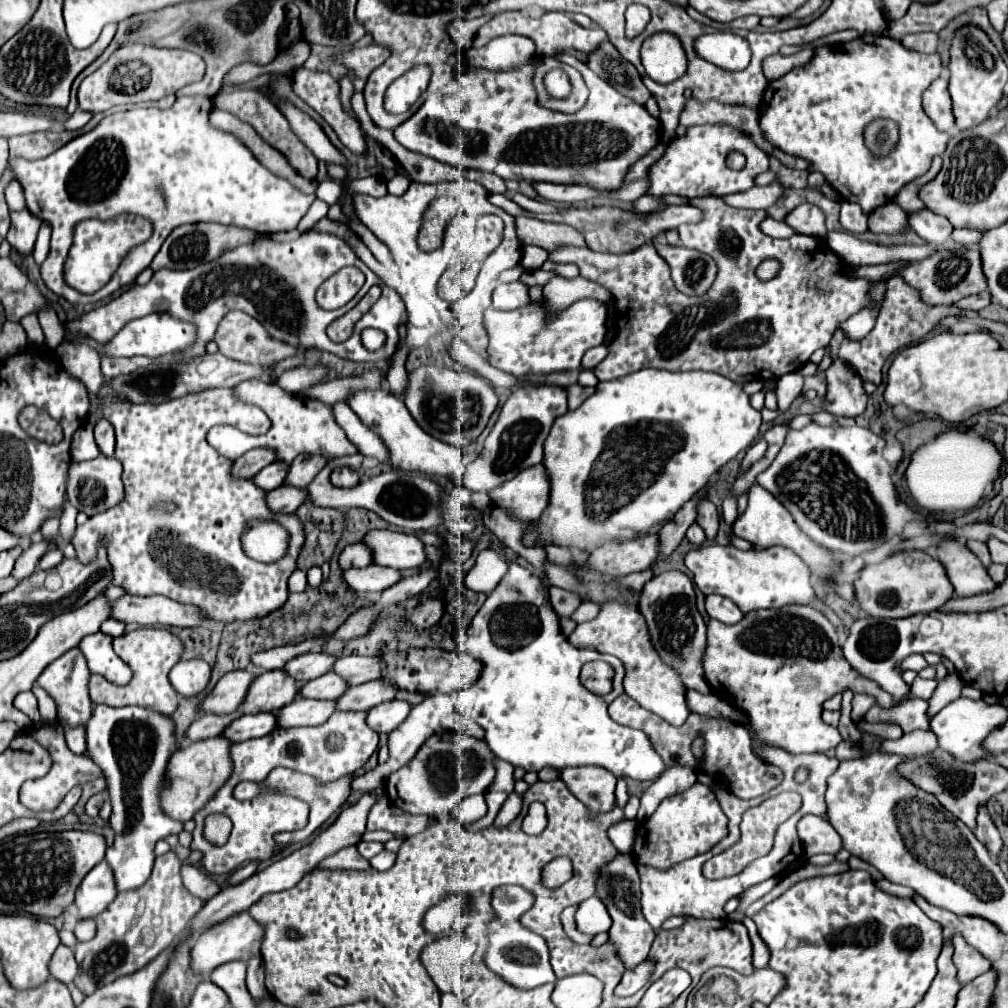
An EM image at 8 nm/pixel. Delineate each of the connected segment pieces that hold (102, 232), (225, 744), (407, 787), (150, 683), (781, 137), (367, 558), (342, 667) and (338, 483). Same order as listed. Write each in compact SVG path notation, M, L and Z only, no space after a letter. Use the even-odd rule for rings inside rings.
M120 215L114 221L82 221L76 231L74 231L74 243L70 247L68 253L68 261L64 267L64 277L66 283L82 293L94 293L100 287L104 287L104 283L110 281L110 277L114 275L114 271L118 269L120 261L126 257L126 253L144 243L152 233L152 225L142 219L142 217L128 217L128 215Z
M212 737L198 743L188 743L184 747L178 747L172 753L172 759L168 759L168 775L164 783L164 791L160 793L160 809L172 817L188 821L192 815L208 803L208 799L216 793L216 789L222 787L222 783L232 773L232 759L230 759L230 741L224 737Z
M442 731L442 735L432 735L406 767L388 777L386 795L394 799L402 811L412 815L444 815L452 813L464 797L484 793L494 781L494 775L492 753L482 739Z
M136 629L128 635L120 635L114 639L114 651L118 657L130 665L132 669L132 681L130 685L114 685L106 681L100 675L92 675L90 679L90 697L94 703L106 703L110 707L124 707L124 705L138 705L152 709L160 715L172 715L178 707L178 693L172 689L168 681L168 671L180 661L180 655L184 651L178 637L174 637L166 629Z
M862 35L844 45L816 47L812 63L804 67L794 67L780 79L768 83L764 101L760 105L760 129L764 131L764 139L768 139L768 143L778 147L780 151L806 159L810 163L808 171L810 173L820 171L826 177L826 181L842 195L844 201L858 203L864 209L864 213L872 213L878 205L892 201L892 197L908 181L924 175L930 169L932 157L942 155L946 149L950 135L938 131L932 119L922 109L922 93L934 79L940 77L940 71L942 65L938 53L934 55L916 53L906 49L900 41L894 41L884 35ZM878 117L894 119L900 125L898 147L892 155L884 159L872 157L862 137L866 123Z
M356 543L356 545L348 545L344 547L344 551L340 553L338 559L342 569L350 569L350 567L368 567L372 563L372 553L368 547L364 547L364 543Z
M350 655L336 659L336 667L332 667L332 671L336 675L344 675L344 679L348 679L348 685L360 685L372 679L380 679L382 665L376 657Z
M340 467L340 469L334 469L332 471L332 477L330 477L330 483L334 487L356 487L360 483L360 475L348 467Z

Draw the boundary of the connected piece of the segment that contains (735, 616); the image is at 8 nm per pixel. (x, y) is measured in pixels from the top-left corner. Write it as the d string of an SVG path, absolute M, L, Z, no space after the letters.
M708 595L706 597L706 611L712 619L718 619L722 623L738 623L744 613L736 607L736 603L732 603L730 599L726 597L720 597L720 595Z

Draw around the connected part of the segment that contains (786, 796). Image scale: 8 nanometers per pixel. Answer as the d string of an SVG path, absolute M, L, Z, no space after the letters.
M784 791L776 797L770 797L766 799L762 805L754 807L754 809L748 809L742 817L742 825L740 825L740 831L742 831L742 839L740 843L731 846L722 853L712 857L704 863L703 874L707 879L720 879L738 875L750 861L766 855L770 849L772 849L772 835L776 831L776 827L786 821L792 813L796 813L800 809L800 795L792 793L792 791Z

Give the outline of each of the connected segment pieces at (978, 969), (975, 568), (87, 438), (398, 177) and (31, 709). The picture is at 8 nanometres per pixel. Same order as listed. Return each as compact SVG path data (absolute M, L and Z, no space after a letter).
M960 935L954 939L954 965L956 969L966 969L966 975L982 975L990 969L990 963L976 949L968 947Z
M946 539L938 545L938 559L946 569L956 597L980 595L996 587L980 559L956 539Z
M84 423L84 427L80 427L80 431L76 431L76 435L72 437L70 455L72 455L72 461L88 461L100 455L90 423Z
M396 173L396 175L388 181L388 193L392 193L392 195L402 195L402 193L408 189L408 185L410 185L410 179L408 179L406 175L402 175L402 173Z
M24 691L24 693L20 693L20 695L14 699L14 705L16 705L20 711L28 713L28 717L30 717L34 723L40 721L38 703L36 703L36 697L34 697L32 691Z

